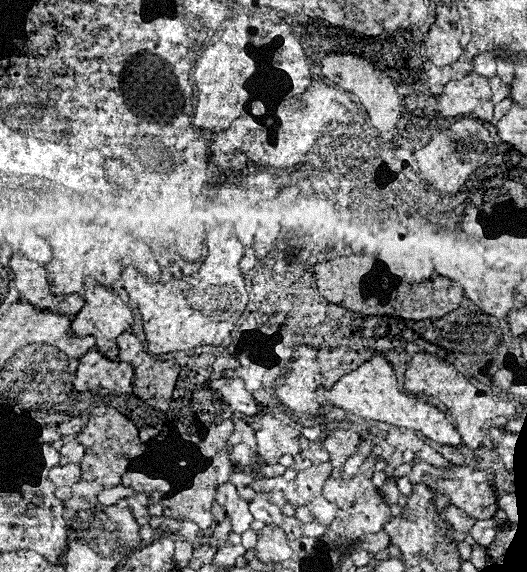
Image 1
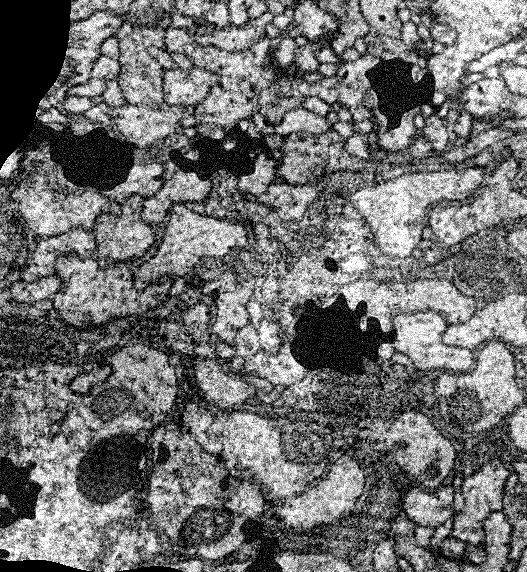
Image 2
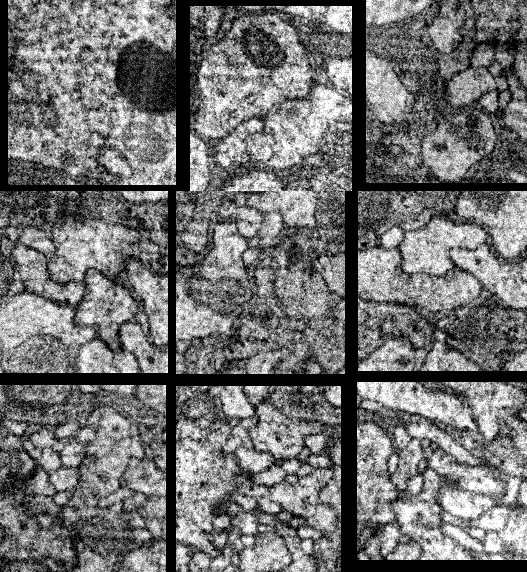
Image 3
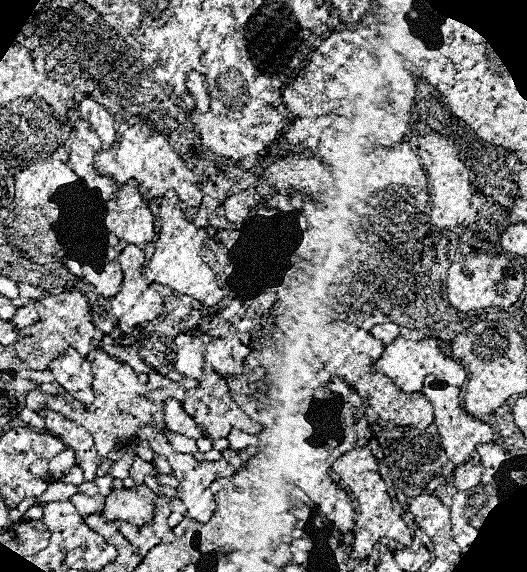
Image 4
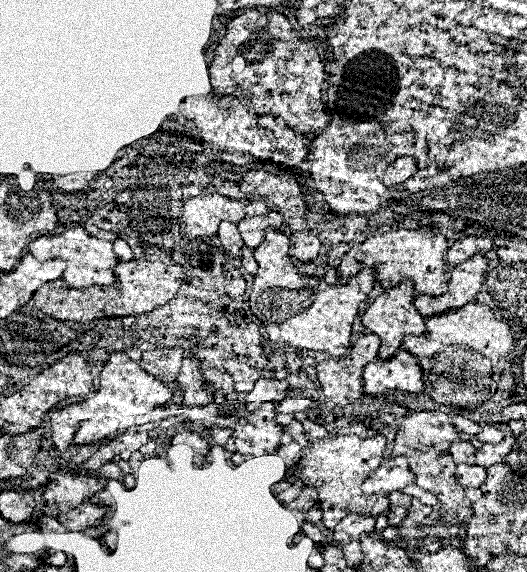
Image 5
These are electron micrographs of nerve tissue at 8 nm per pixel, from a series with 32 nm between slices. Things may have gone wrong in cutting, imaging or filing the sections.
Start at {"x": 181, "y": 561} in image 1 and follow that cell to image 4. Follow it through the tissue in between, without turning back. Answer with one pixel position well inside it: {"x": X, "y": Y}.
{"x": 66, "y": 458}

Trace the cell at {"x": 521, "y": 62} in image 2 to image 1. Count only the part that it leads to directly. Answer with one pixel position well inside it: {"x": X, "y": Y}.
{"x": 477, "y": 557}

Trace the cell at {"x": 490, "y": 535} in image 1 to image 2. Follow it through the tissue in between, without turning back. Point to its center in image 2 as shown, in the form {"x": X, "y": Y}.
{"x": 520, "y": 79}

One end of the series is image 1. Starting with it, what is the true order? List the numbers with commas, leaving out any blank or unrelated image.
1, 5, 3, 4, 2

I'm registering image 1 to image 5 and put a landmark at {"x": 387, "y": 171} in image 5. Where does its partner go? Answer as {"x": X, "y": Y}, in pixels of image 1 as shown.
{"x": 131, "y": 171}

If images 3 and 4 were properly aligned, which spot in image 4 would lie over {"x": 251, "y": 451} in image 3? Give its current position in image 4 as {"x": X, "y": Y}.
{"x": 178, "y": 410}

